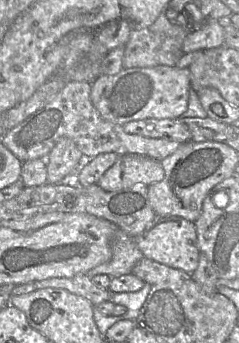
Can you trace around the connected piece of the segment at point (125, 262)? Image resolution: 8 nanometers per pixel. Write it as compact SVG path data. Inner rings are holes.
M121 229L116 230L111 240L111 248L111 260L94 267L87 272L87 276L92 278L96 275L108 275L113 278L132 274L134 266L144 257L134 238L128 236Z

